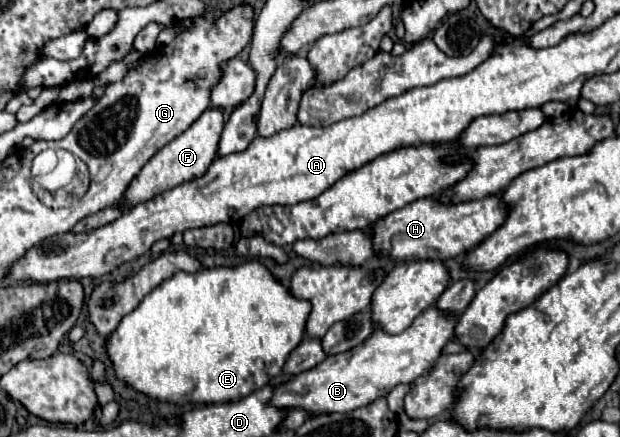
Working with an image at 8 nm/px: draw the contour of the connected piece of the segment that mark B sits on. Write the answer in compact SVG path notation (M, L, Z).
M427 308L401 334L385 334L383 330L373 330L363 344L343 354L327 356L315 368L287 378L283 384L275 386L269 404L281 410L295 408L309 414L351 412L379 396L387 396L393 386L411 384L415 376L427 372L427 364L431 364L431 360L441 354L441 348L453 338L453 332L455 320L443 320L435 308Z

